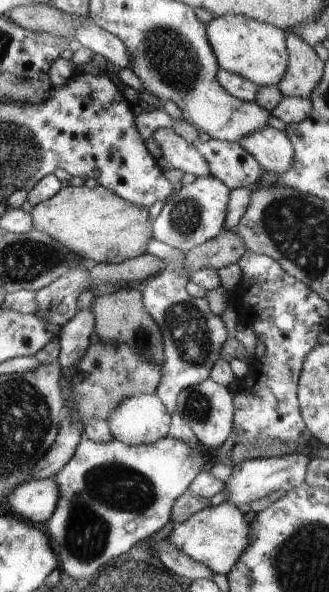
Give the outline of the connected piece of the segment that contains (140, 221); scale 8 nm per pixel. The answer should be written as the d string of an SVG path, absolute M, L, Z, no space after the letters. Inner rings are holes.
M83 186L62 187L52 199L38 203L30 212L34 230L48 233L60 245L76 253L78 257L92 259L98 263L122 263L126 259L137 258L148 252L148 241L152 241L150 207L138 207L113 191L102 186L93 188Z

